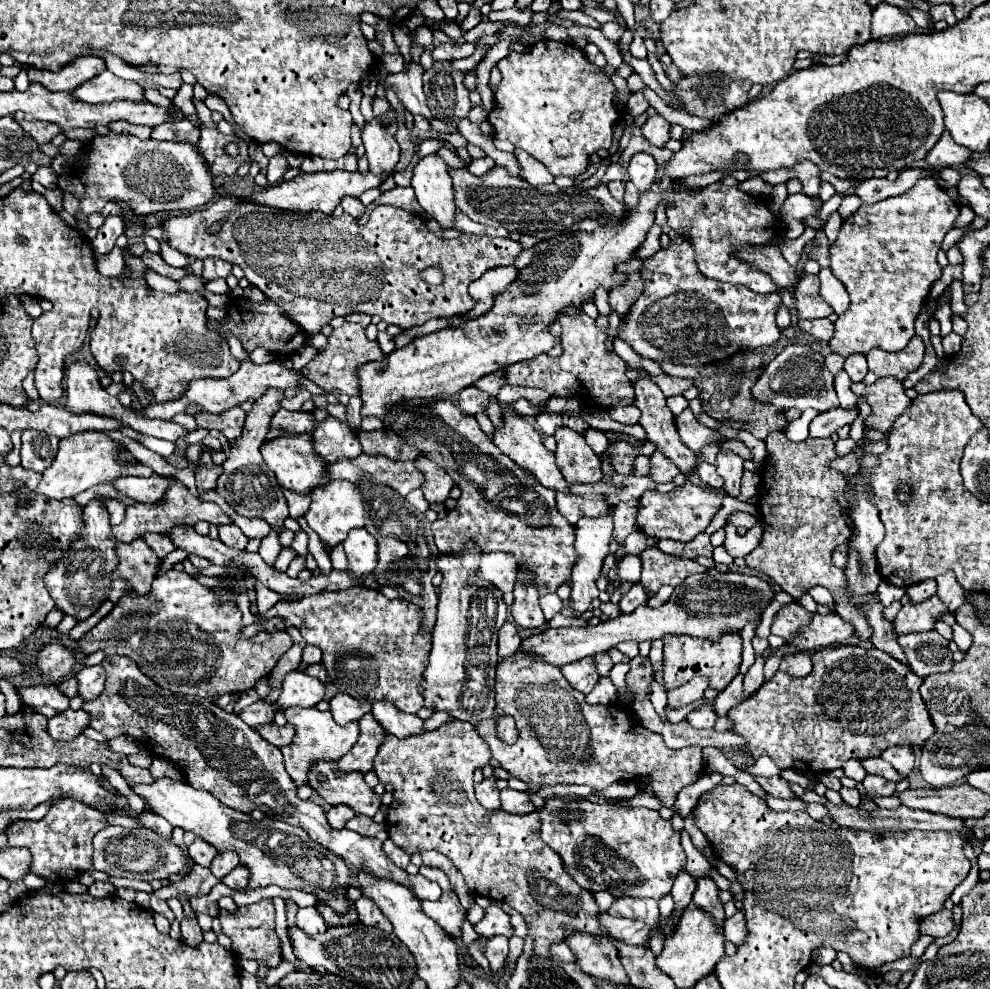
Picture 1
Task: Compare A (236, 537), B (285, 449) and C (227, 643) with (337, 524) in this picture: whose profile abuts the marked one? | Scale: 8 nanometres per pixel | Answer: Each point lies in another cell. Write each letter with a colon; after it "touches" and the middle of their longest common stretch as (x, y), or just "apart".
A: apart
B: touches (317, 486)
C: apart

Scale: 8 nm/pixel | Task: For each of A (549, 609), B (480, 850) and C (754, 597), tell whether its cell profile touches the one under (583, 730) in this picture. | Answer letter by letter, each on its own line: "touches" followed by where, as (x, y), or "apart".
A: apart
B: touches (485, 741)
C: touches (541, 657)

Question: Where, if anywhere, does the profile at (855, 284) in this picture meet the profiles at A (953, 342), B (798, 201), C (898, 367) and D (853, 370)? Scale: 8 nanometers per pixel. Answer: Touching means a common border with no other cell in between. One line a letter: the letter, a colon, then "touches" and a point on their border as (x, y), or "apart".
A: apart
B: apart
C: touches (890, 351)
D: touches (856, 352)

